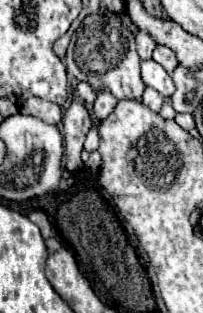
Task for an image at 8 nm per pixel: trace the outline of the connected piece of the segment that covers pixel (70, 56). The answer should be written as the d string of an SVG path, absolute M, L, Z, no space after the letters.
M86 16L72 36L66 54L68 72L82 82L90 82L98 90L112 92L118 100L132 98L140 100L144 82L140 78L140 58L136 54L134 34L120 22L102 16Z

